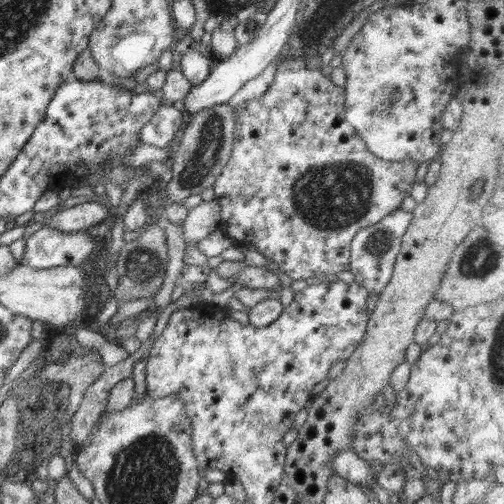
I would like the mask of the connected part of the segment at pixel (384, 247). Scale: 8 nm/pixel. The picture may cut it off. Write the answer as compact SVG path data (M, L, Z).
M399 208L382 221L372 224L370 227L362 228L350 242L350 272L354 274L355 281L367 288L370 294L380 296L383 288L386 288L386 284L390 282L404 233L412 218L411 212Z

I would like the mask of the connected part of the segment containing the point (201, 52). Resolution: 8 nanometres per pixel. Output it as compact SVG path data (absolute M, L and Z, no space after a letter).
M197 45L179 56L176 60L176 66L190 80L190 83L196 86L206 81L216 59L208 50Z

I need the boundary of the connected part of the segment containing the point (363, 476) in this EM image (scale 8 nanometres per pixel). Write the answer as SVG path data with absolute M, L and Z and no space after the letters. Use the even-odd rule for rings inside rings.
M351 448L334 454L332 464L334 475L341 476L354 485L371 488L376 482L369 462L360 458Z

